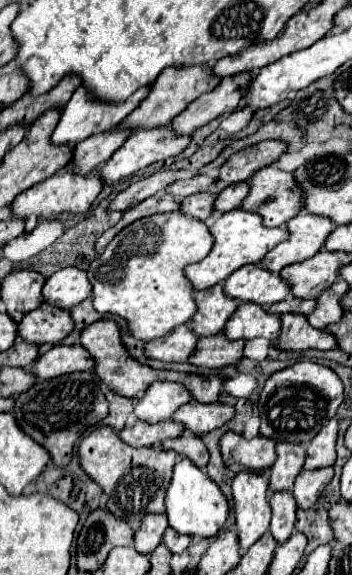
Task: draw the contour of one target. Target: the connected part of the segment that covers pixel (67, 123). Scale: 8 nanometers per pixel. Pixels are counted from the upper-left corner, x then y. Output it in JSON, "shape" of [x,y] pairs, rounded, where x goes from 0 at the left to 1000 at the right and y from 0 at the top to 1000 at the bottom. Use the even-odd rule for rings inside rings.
{"shape":[[[222,151],[222,158],[205,165],[205,172],[188,179],[188,186],[170,197],[170,210],[142,238],[148,252],[188,252],[188,256],[210,256],[216,249],[250,242],[256,235],[278,235],[278,231],[301,231],[313,224],[324,224],[369,193],[381,193],[392,186],[392,179],[420,165],[420,151],[403,151],[398,158],[386,158],[386,165],[375,165],[375,172],[358,172],[347,183],[313,183],[313,179],[290,179],[290,176],[267,176],[250,172],[244,155]]]}

